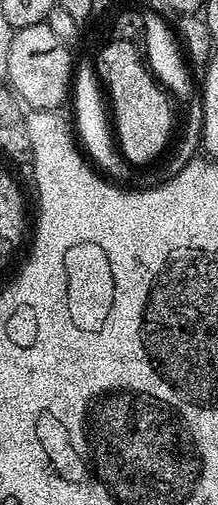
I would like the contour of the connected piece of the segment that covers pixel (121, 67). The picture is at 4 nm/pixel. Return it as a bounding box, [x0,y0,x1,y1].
[96,38,174,164]

